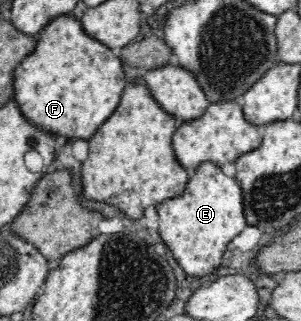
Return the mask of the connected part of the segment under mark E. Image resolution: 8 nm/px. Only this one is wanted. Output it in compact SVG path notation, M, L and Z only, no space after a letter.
M204 162L191 174L181 197L156 206L160 237L186 275L205 277L222 269L227 244L247 227L242 199L243 189L237 179L224 175L219 166Z

